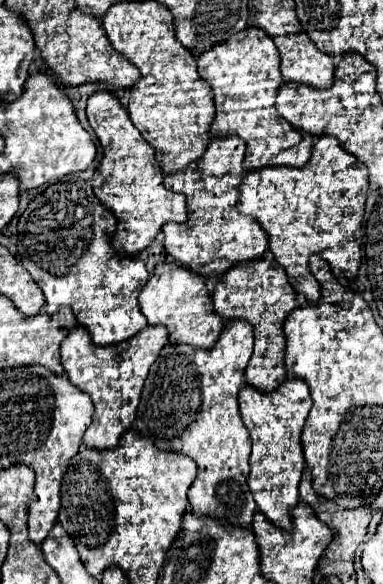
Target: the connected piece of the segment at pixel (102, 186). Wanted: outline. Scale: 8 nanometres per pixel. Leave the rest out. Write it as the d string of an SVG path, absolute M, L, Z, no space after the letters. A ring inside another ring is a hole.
M99 90L91 94L91 98L87 100L87 120L95 130L105 154L95 170L93 192L99 202L117 218L113 248L123 256L137 256L155 240L163 224L183 224L187 220L185 196L175 194L163 186L163 174L155 164L153 146L149 146L145 138L141 138L139 130L131 124L127 110L111 92Z

